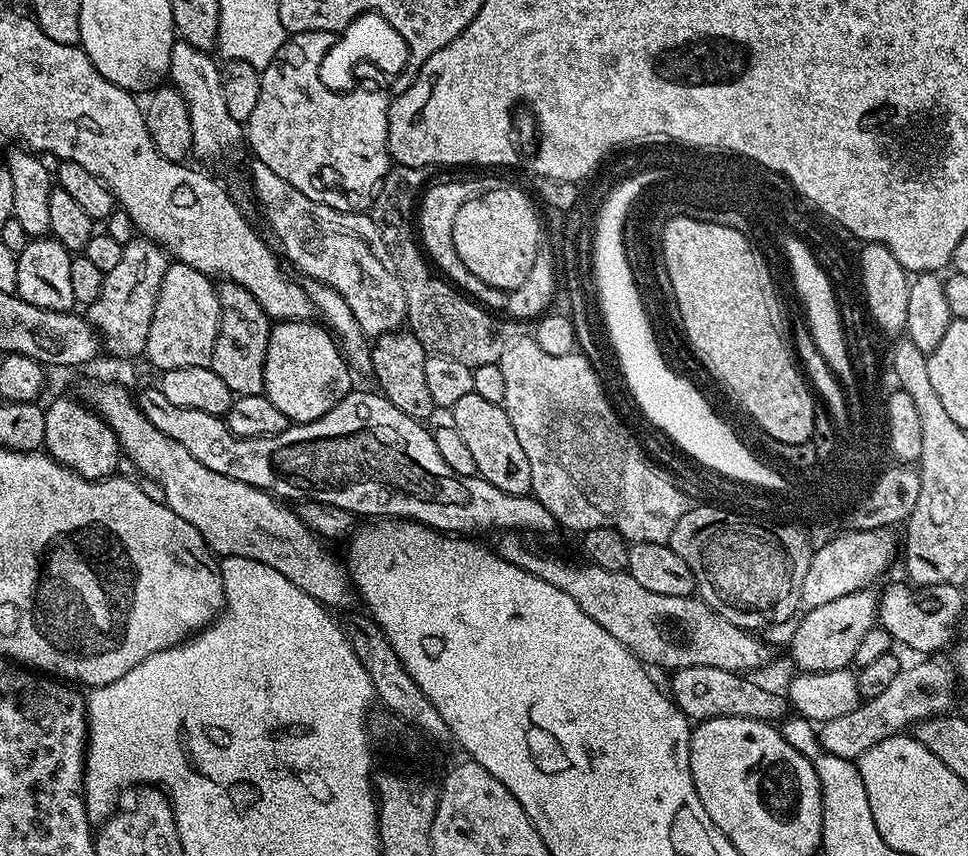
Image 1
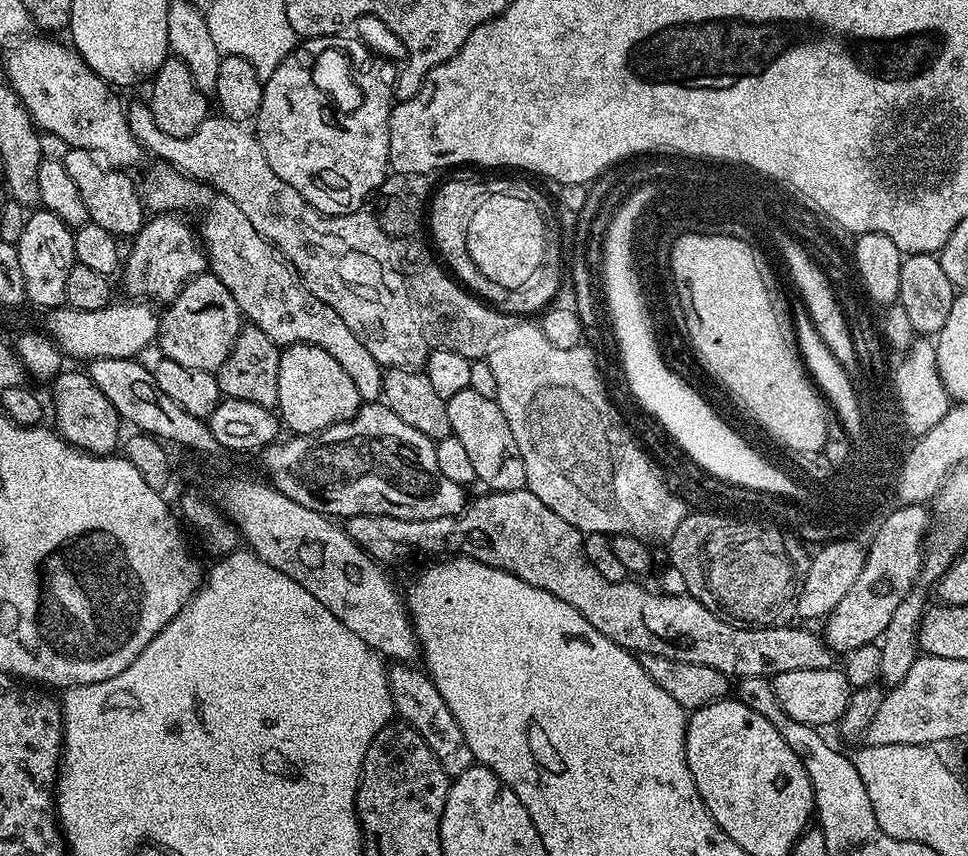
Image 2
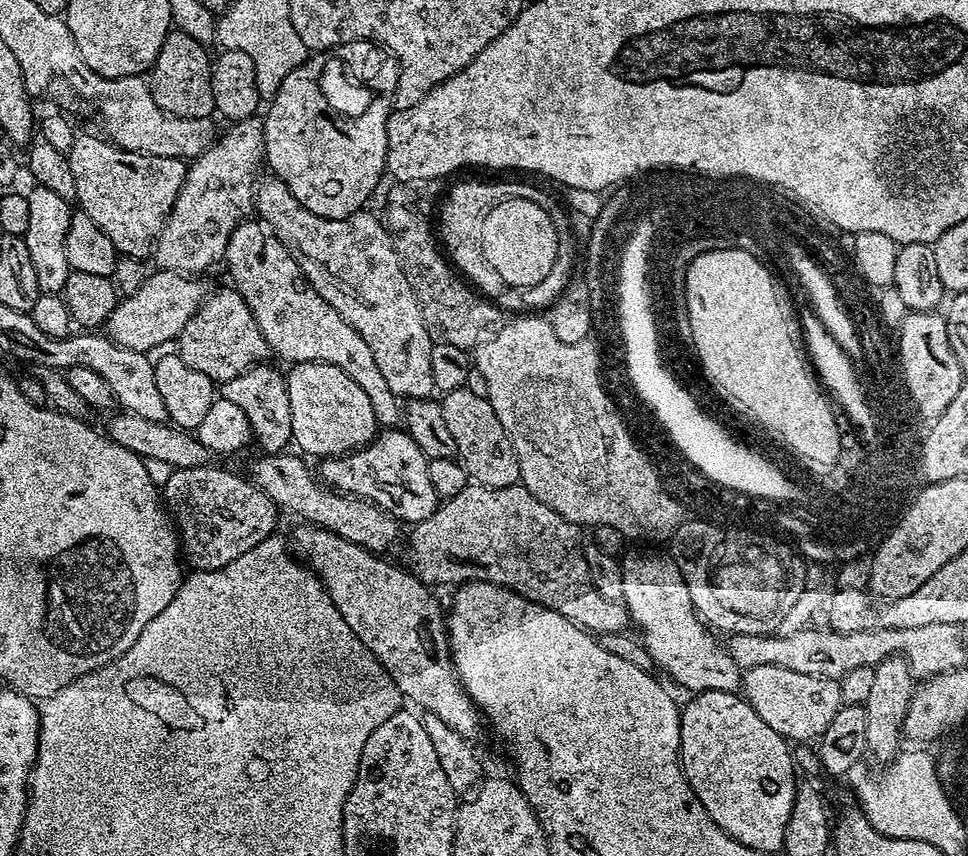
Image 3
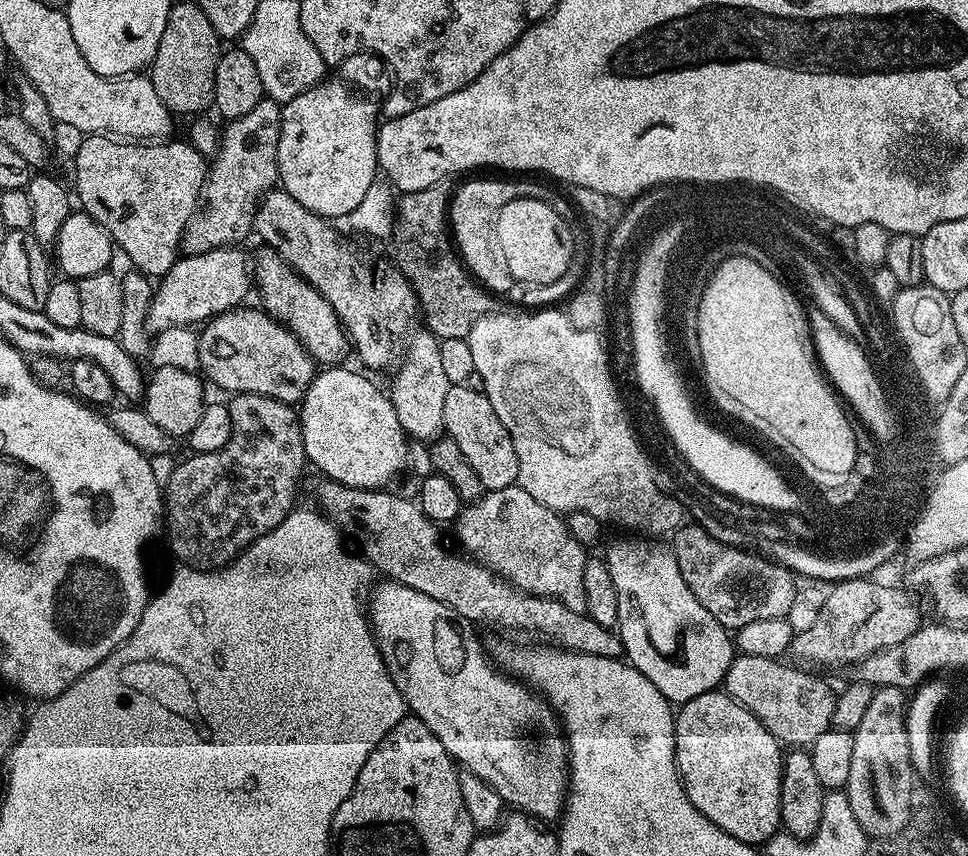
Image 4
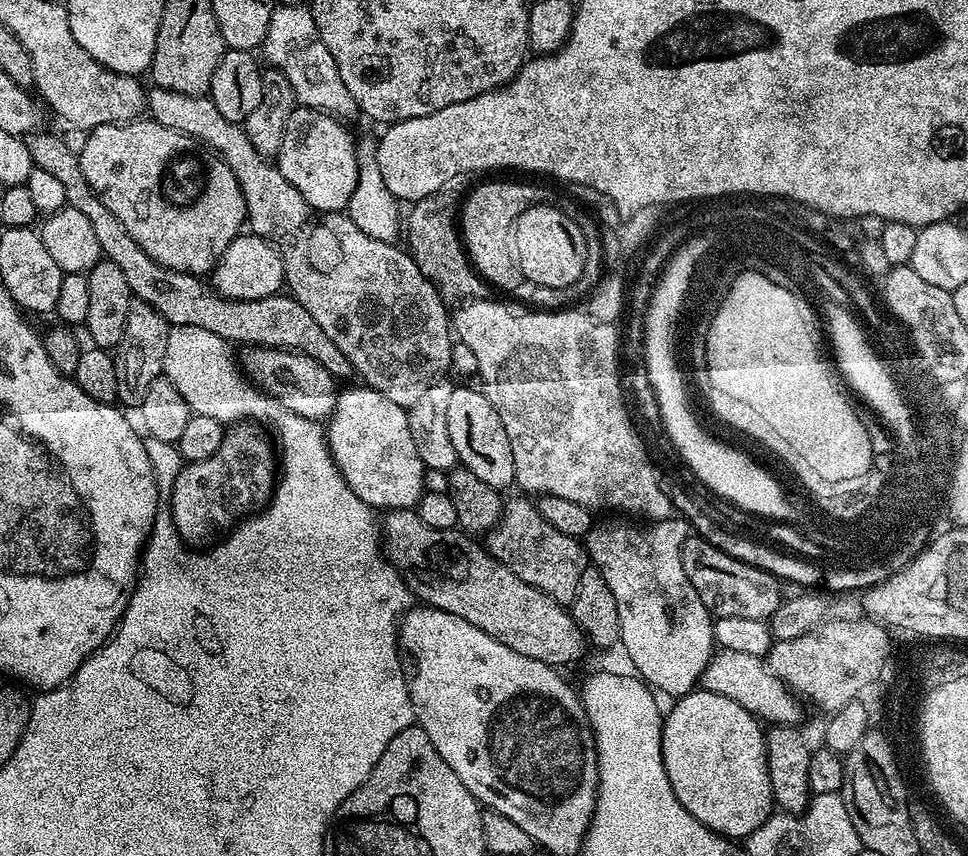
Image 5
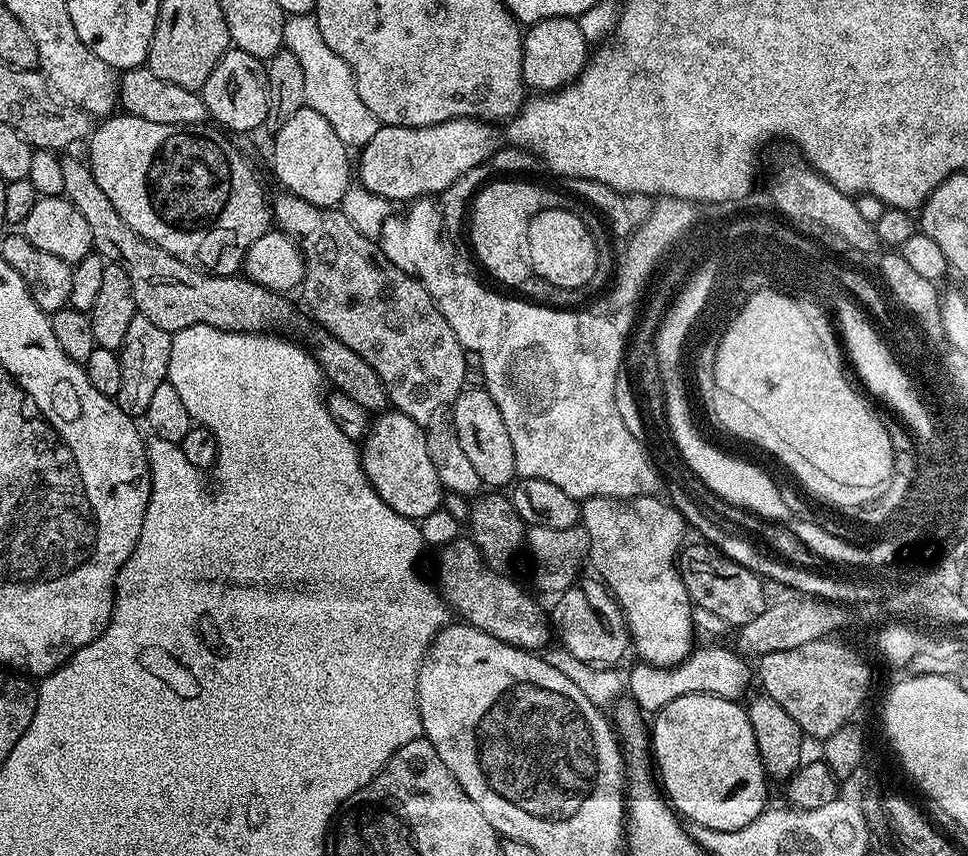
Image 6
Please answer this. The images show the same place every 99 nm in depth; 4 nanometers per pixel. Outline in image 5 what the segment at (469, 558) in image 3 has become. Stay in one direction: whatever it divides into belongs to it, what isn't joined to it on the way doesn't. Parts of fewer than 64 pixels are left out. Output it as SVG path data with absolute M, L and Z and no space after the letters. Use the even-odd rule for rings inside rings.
M510 499L503 505L500 520L487 533L486 547L502 566L514 570L522 582L530 582L558 603L571 606L578 594L578 582L586 567L586 548L579 539L556 530L531 500Z

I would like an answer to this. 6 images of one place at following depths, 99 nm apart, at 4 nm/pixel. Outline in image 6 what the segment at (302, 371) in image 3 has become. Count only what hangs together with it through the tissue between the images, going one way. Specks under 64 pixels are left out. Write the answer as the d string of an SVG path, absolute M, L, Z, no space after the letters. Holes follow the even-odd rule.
M385 410L371 421L367 436L362 441L360 464L368 483L380 495L382 502L390 506L398 514L402 514L407 520L420 521L426 518L426 514L434 514L442 506L440 500L446 496L443 485L438 478L438 470L434 470L434 462L430 462L430 453L426 447L426 431L414 418L406 418L406 414L395 410Z

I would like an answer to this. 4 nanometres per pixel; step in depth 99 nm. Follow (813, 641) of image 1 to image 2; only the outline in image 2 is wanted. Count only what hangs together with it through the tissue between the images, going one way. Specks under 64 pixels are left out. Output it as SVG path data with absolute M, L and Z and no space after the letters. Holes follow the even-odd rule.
M923 503L896 506L896 509L881 522L880 529L877 530L876 537L872 540L872 545L867 545L864 568L850 586L850 590L846 590L846 598L842 598L842 602L838 602L835 610L828 613L826 617L828 625L825 626L824 632L822 631L822 639L833 653L849 654L858 646L866 646L881 639L899 602L906 598L908 591L917 587L920 568L924 562L925 539L929 531L930 512Z

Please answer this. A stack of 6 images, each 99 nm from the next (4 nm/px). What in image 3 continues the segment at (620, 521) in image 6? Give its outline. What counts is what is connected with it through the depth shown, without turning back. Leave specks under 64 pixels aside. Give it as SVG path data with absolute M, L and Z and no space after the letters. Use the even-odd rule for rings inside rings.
M631 552L623 553L620 560L622 570L622 594L623 605L628 610L628 614L633 625L640 627L639 635L644 641L646 650L650 654L653 665L657 669L661 668L670 679L676 684L681 684L684 688L689 688L689 693L699 694L701 692L735 692L739 693L742 688L742 670L730 658L727 647L720 644L717 633L709 628L700 615L696 613L696 608L690 602L690 590L686 590L686 582L678 570L678 566L672 560L671 555L660 552Z

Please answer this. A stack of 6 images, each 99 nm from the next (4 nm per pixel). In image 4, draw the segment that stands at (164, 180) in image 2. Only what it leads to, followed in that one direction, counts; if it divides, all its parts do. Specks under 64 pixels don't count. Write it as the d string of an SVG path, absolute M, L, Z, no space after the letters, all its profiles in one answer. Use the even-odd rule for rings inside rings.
M267 246L261 249L256 260L254 256L254 288L255 291L260 291L260 296L264 299L263 311L291 330L317 365L343 365L347 361L344 359L347 358L348 352L350 356L350 341L330 302L326 302L326 298L322 298L314 290L314 286L306 283L274 249Z

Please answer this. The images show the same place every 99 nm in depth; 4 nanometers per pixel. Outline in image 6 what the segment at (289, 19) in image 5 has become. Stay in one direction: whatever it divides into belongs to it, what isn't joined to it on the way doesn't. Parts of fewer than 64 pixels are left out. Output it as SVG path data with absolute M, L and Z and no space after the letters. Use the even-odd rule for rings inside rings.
M315 15L307 16L288 16L284 22L284 48L294 58L298 58L299 65L302 66L302 78L306 84L306 98L304 99L307 107L318 110L330 126L334 126L334 134L342 138L342 142L349 150L359 150L364 147L374 134L382 126L379 120L366 110L362 98L358 98L356 83L352 77L350 66L326 46L325 39L322 38L322 30L318 30L318 22Z

